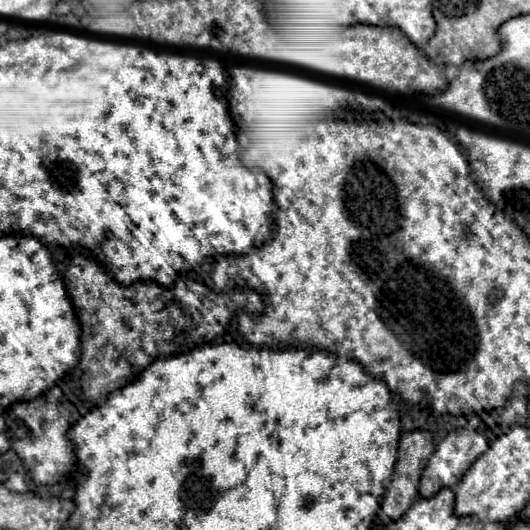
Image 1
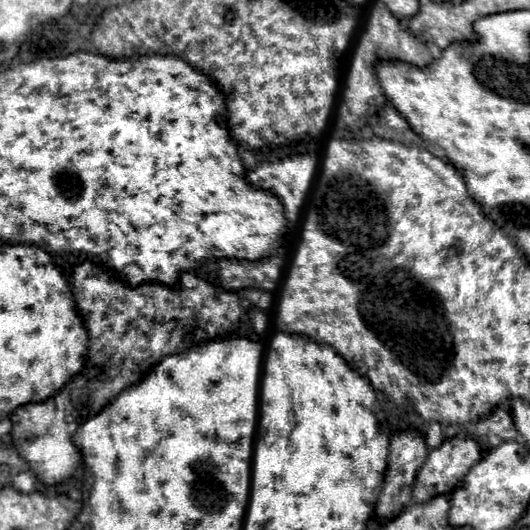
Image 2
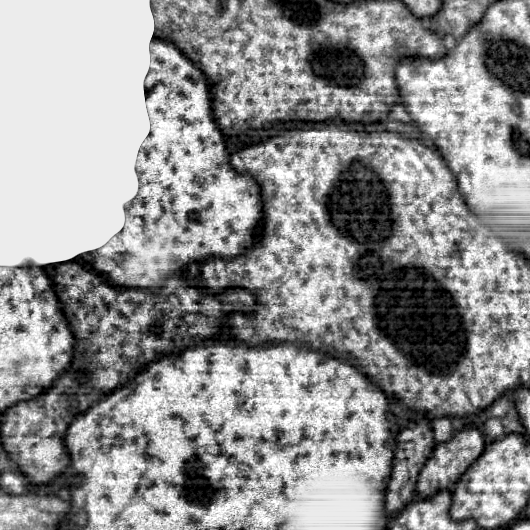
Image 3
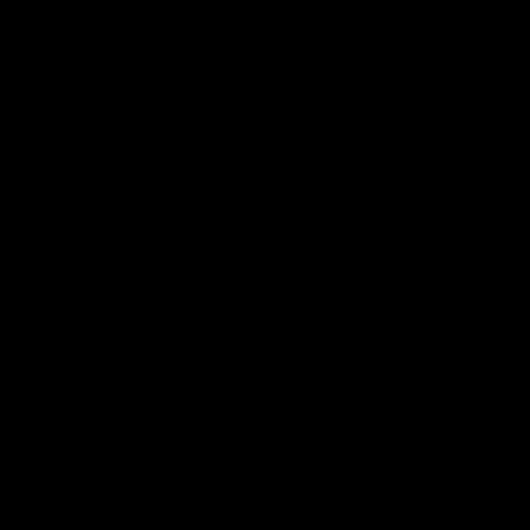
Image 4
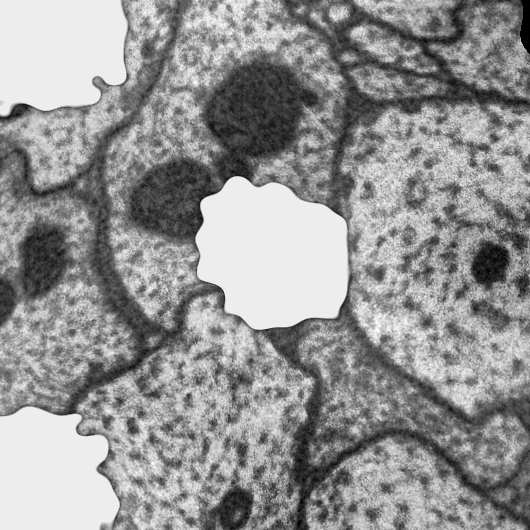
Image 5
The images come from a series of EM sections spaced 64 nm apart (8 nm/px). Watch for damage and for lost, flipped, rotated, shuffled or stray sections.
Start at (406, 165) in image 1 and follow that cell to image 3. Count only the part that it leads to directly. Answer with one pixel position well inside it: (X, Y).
(367, 251)

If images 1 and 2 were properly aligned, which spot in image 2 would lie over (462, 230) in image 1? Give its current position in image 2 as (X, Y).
(456, 246)

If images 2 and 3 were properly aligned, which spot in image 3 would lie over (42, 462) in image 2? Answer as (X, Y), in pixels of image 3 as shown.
(33, 465)

